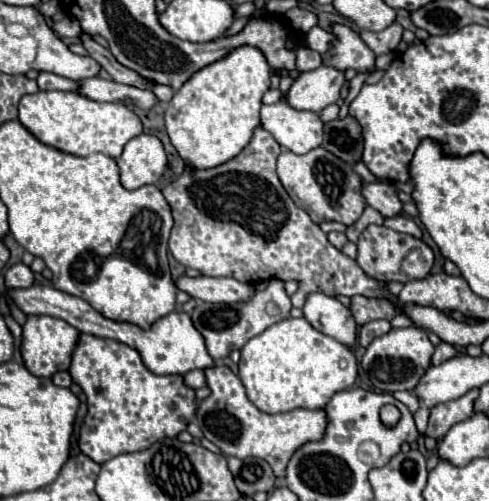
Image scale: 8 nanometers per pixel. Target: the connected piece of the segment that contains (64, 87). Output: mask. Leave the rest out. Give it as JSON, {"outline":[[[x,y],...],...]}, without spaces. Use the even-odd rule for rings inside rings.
{"outline":[[[40,73],[38,79],[36,79],[36,83],[38,83],[38,87],[42,91],[76,91],[78,89],[76,81],[58,77],[54,73]]]}

